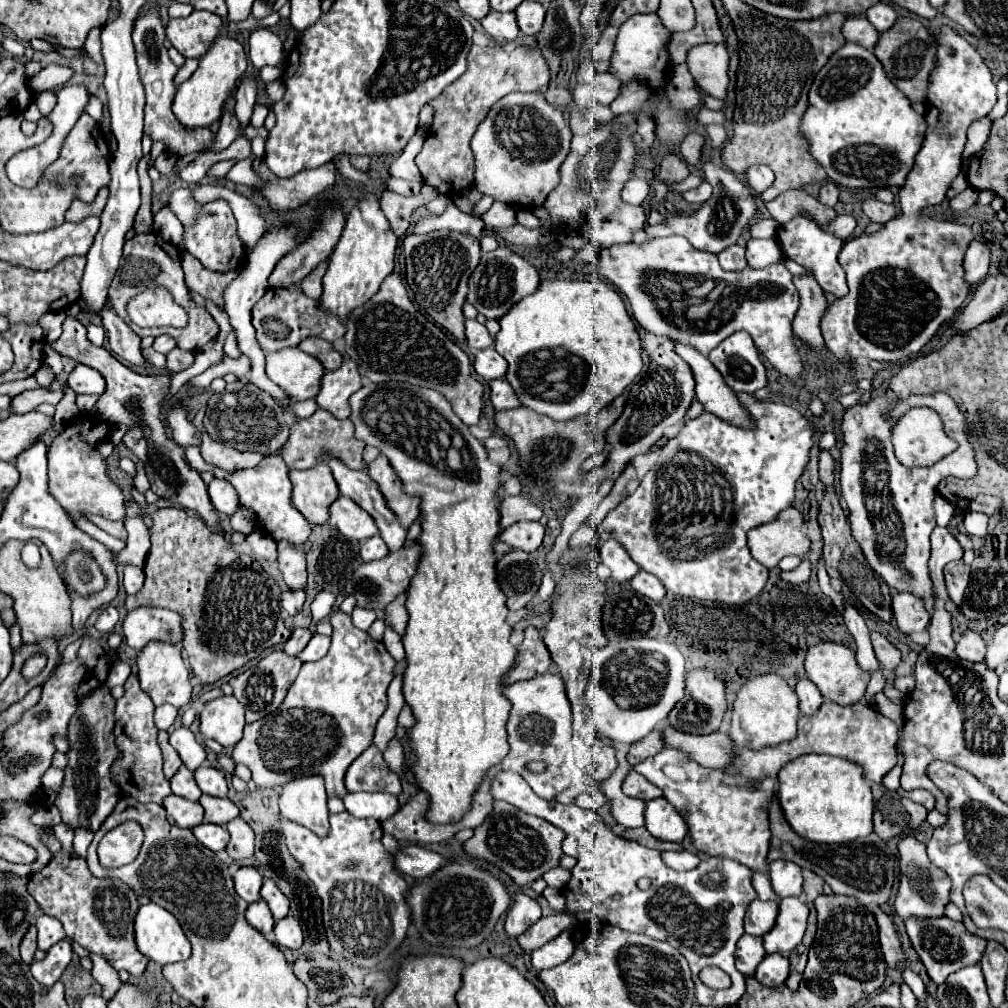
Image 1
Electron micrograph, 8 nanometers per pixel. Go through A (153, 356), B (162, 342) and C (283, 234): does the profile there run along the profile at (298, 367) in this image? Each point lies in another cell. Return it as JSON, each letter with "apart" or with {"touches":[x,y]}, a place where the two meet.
{"A":"apart","B":"apart","C":{"touches":[275,382]}}

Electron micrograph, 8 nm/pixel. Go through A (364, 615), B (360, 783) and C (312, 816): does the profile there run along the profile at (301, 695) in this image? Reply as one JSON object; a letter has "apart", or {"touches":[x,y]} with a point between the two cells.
{"A":{"touches":[354,625]},"B":{"touches":[351,763]},"C":{"touches":[311,774]}}

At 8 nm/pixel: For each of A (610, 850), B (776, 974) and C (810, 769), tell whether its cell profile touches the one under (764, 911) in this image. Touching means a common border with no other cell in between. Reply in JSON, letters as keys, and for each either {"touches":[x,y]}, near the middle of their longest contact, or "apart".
{"A":{"touches":[745,913]},"B":"apart","C":"apart"}

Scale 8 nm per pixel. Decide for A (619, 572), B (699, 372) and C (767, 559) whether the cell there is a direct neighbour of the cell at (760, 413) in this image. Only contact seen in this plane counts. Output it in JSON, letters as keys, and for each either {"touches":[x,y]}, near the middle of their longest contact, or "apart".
{"A":{"touches":[625,550]},"B":{"touches":[730,422]},"C":{"touches":[756,526]}}

